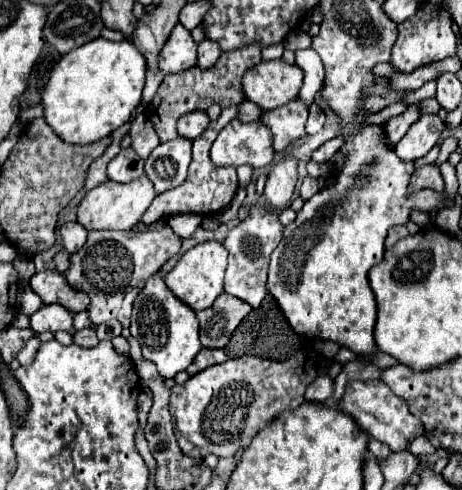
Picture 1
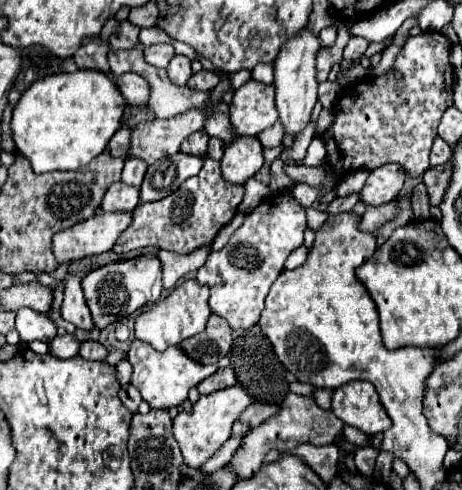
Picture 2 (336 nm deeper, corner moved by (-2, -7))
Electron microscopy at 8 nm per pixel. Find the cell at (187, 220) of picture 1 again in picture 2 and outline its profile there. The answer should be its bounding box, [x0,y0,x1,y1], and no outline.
[158,245,212,289]

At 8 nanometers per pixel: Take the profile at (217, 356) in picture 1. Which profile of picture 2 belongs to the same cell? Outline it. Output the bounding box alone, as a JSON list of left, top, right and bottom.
[198,367,236,395]

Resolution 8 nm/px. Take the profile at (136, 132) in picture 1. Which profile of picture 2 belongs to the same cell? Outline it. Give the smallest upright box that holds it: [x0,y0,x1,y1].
[122,159,148,187]

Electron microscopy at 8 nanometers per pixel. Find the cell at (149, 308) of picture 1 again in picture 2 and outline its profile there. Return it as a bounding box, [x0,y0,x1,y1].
[128,339,230,409]

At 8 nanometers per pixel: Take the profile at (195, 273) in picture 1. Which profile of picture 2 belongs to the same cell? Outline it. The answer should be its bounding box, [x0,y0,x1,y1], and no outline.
[136,279,212,351]

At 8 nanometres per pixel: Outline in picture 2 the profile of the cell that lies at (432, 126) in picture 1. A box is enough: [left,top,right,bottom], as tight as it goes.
[360,163,406,205]

